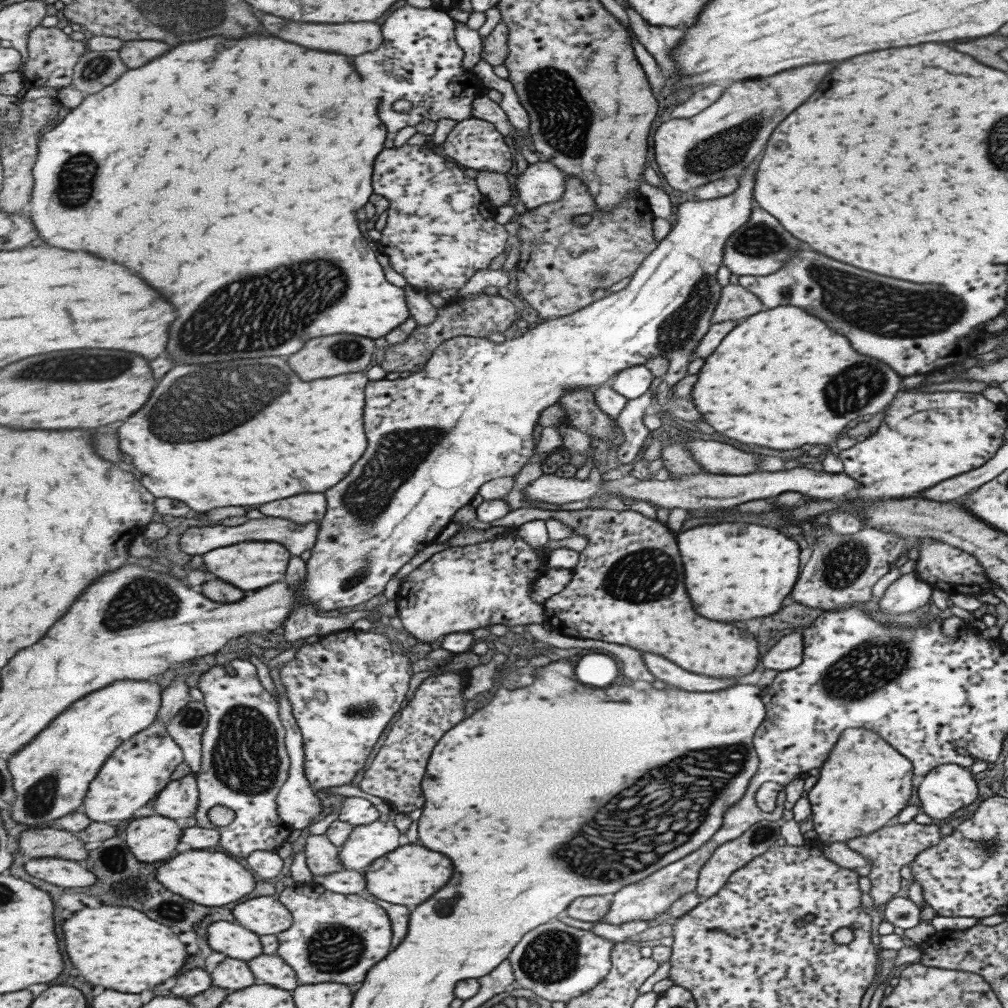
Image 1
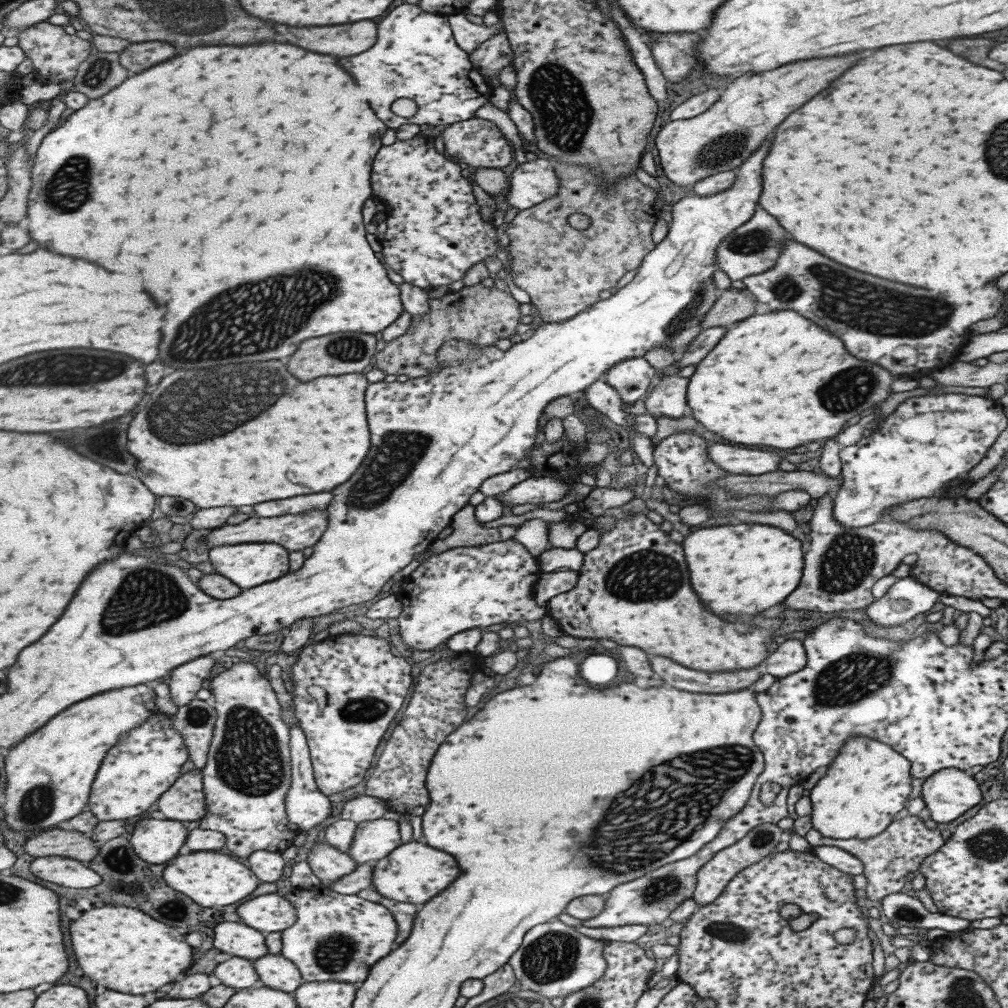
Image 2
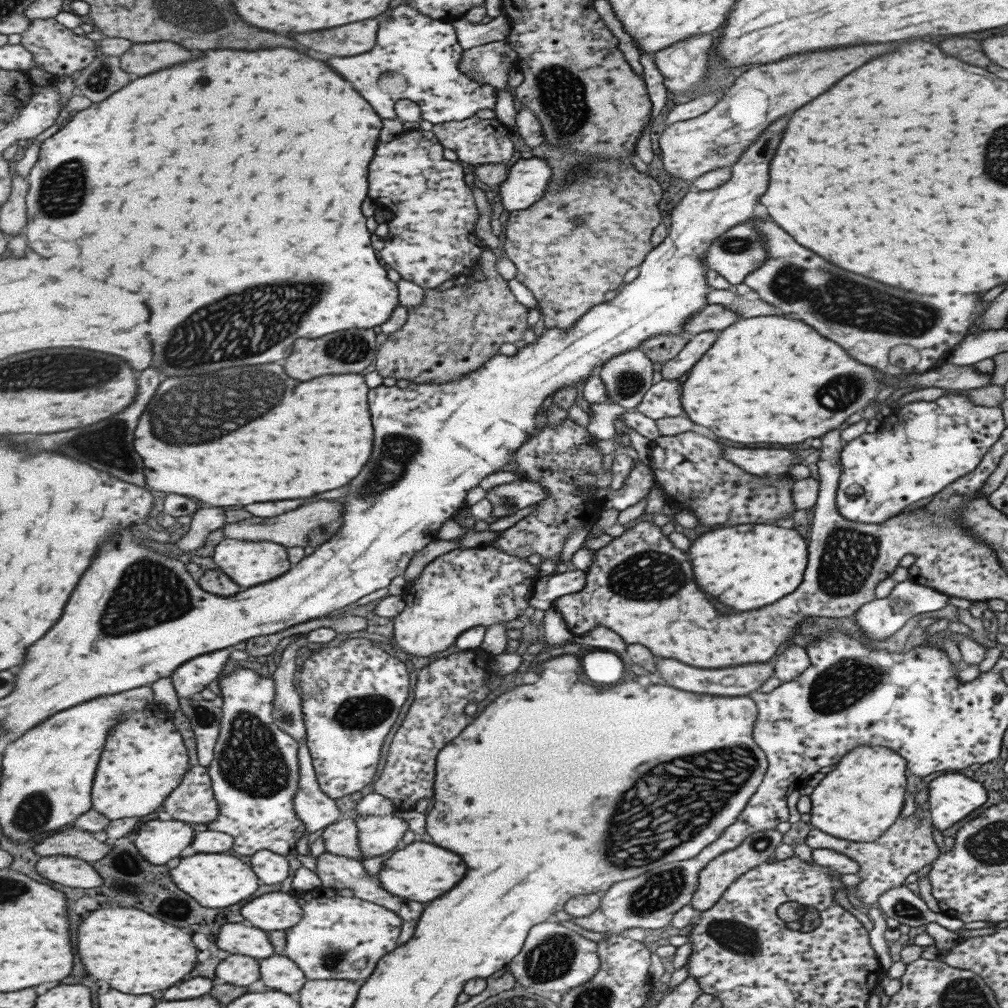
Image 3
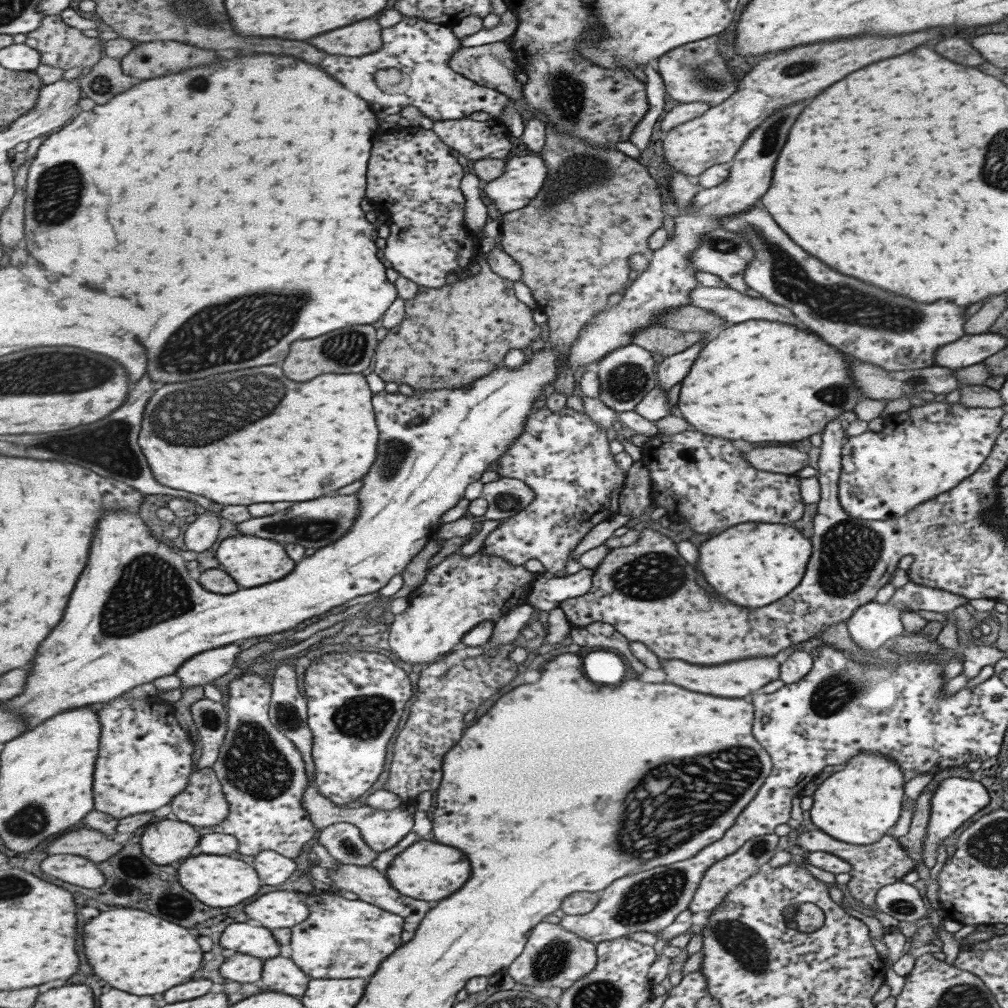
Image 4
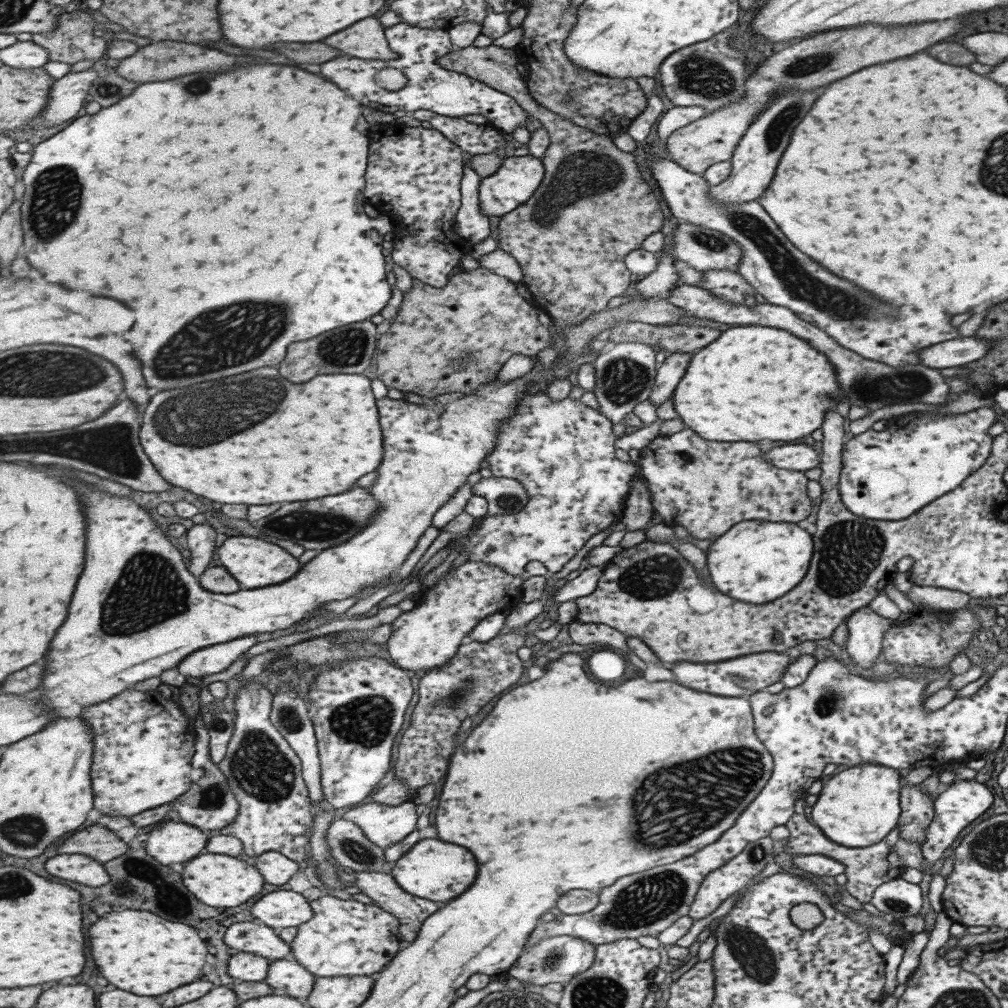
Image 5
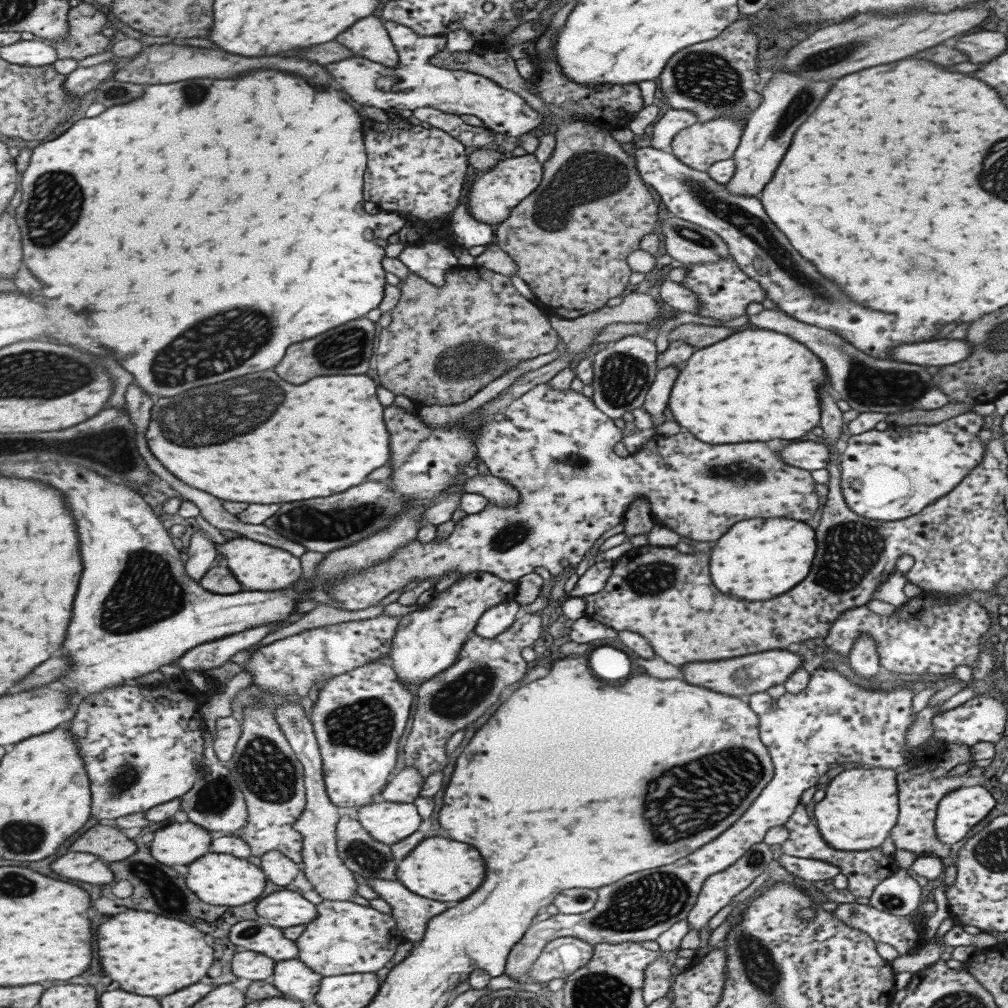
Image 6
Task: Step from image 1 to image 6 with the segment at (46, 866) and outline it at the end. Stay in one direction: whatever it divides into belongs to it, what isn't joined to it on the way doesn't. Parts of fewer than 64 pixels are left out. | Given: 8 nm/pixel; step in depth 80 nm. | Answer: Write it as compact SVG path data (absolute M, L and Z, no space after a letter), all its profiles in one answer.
M69 852L61 856L57 862L53 862L51 868L61 876L83 880L89 884L109 884L116 877L103 858L97 858L95 854L83 854L83 852L79 854Z

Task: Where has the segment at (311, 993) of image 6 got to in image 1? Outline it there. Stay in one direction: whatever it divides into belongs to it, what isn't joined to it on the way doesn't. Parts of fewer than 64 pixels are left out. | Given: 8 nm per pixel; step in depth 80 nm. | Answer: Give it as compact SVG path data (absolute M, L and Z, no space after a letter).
M263 953L248 963L257 980L290 991L294 991L300 985L295 969L278 954Z

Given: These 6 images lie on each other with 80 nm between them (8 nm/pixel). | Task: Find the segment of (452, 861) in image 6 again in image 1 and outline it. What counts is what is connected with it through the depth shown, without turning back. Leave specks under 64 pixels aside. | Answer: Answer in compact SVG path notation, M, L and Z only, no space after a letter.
M415 844L401 845L392 853L372 863L366 870L366 891L372 896L393 904L416 908L439 892L453 876L453 862L445 854L437 854L429 848Z

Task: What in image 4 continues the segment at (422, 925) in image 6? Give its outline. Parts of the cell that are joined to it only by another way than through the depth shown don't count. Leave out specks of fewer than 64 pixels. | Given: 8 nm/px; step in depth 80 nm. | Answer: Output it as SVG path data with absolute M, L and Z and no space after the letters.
M340 862L338 867L328 869L328 877L333 882L332 886L337 888L338 891L354 892L359 899L365 902L373 903L375 906L380 906L383 910L388 910L393 914L401 915L405 919L402 932L402 938L405 943L415 938L420 924L435 904L434 902L411 898L409 895L403 894L392 885L392 881L386 873L373 868L371 865L359 866Z

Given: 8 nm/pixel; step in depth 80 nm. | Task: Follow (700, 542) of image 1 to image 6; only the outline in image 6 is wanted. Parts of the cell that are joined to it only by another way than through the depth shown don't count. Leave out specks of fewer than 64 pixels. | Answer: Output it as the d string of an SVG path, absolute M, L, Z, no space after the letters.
M751 518L733 524L709 552L709 574L715 588L743 600L767 600L787 592L809 572L815 556L815 534L804 521Z

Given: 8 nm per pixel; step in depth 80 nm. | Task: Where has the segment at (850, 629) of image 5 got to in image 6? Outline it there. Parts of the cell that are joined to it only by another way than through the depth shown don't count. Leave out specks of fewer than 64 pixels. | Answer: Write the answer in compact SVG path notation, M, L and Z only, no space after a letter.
M859 635L847 654L849 668L855 676L871 679L879 670L877 656L874 640L869 635Z

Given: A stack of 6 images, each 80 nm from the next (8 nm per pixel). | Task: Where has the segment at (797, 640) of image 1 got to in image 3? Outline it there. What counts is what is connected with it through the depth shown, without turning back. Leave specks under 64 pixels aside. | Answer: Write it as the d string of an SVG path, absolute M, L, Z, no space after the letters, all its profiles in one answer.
M798 645L787 646L780 654L767 661L771 662L773 675L782 682L793 681L809 667L806 650Z

